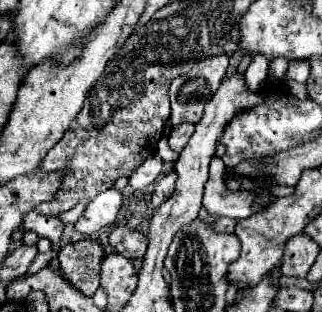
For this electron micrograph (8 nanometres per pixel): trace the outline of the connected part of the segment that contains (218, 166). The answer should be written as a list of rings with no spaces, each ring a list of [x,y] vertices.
[[[220,156],[210,162],[210,178],[204,188],[202,208],[212,216],[228,218],[248,218],[250,214],[250,194],[246,190],[232,192],[224,186],[225,164]]]

